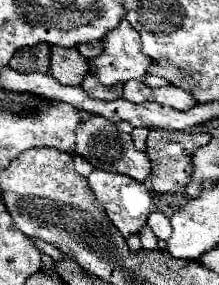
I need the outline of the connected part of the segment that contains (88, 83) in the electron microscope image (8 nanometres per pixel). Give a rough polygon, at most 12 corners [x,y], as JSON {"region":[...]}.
{"region":[[90,72],[84,76],[82,88],[98,100],[122,98],[122,84],[104,88]]}

